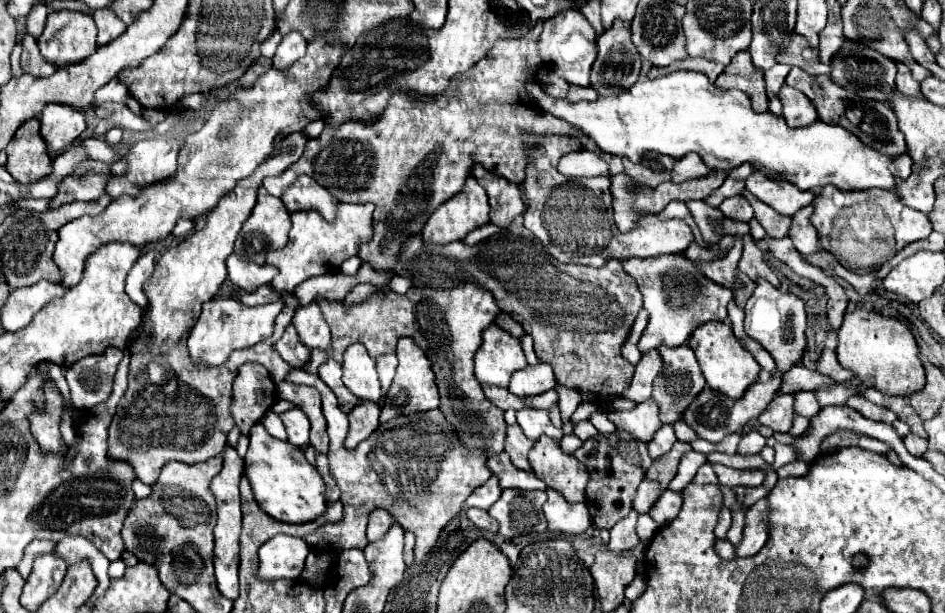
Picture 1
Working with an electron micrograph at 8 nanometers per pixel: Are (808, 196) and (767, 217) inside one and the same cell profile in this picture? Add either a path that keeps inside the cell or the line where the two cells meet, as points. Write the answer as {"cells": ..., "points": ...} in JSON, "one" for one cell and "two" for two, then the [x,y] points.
{"cells":"two","points":[[746,190],[752,193],[752,195],[754,197],[757,197],[760,201],[766,203],[766,205],[773,207],[778,213],[790,216],[792,218]]}

